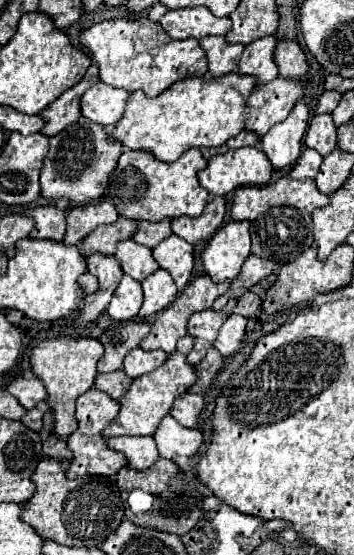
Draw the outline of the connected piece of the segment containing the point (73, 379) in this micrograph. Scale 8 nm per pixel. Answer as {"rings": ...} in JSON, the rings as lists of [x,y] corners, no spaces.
{"rings":[[[60,335],[60,337],[48,337],[42,339],[34,349],[32,349],[32,371],[44,381],[48,389],[48,403],[54,409],[56,415],[56,429],[54,433],[60,437],[68,437],[74,433],[78,427],[78,421],[74,417],[74,405],[76,399],[86,393],[88,389],[94,387],[96,381],[96,363],[104,355],[104,345],[94,339],[94,337],[70,337],[70,335]]]}

